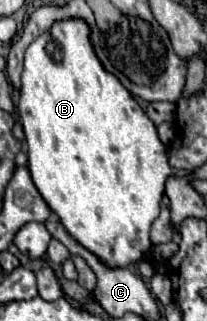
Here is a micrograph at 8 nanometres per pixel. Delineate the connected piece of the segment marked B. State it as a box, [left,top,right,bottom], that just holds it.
[19,20,191,268]

